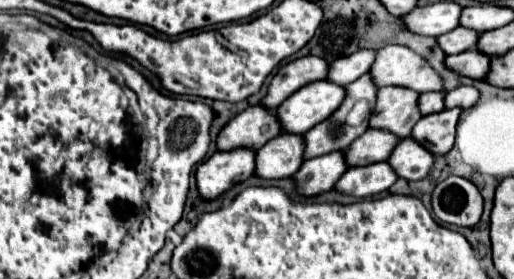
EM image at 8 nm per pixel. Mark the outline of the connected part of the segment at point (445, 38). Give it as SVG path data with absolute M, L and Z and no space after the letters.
M458 26L452 32L446 32L446 34L438 36L436 40L438 40L438 46L442 48L442 52L446 56L450 56L450 54L460 54L460 52L472 50L476 40L478 40L478 32Z

